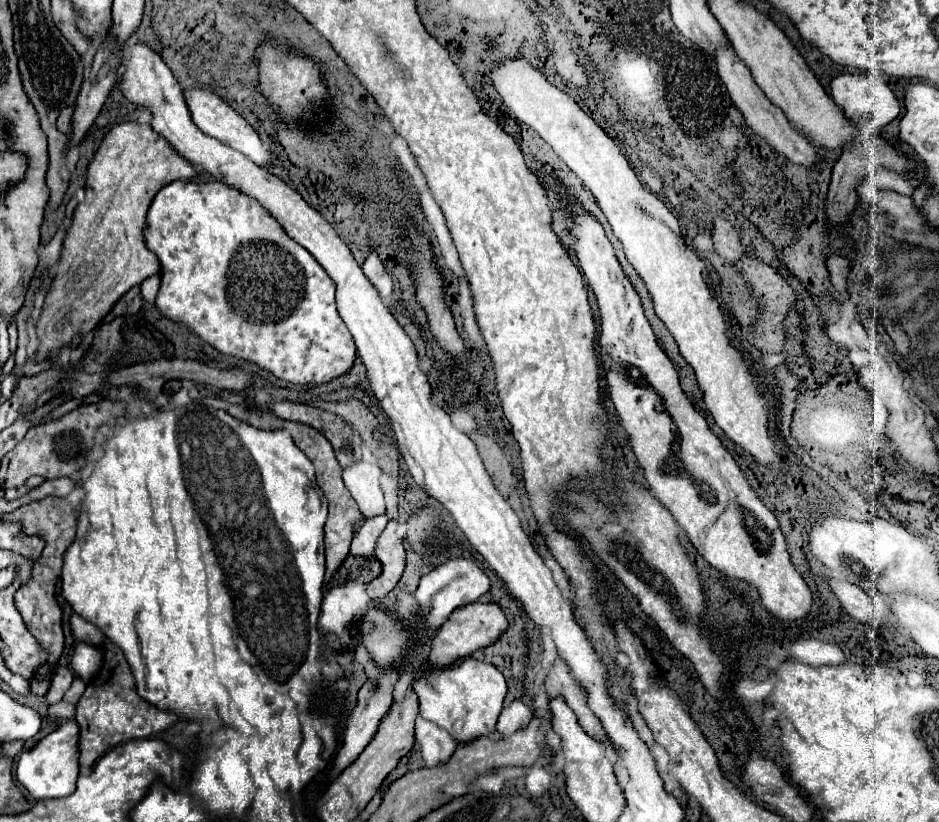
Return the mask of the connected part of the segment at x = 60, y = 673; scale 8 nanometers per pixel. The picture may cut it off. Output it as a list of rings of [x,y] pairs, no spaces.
[[[58,668],[58,670],[54,672],[54,676],[52,676],[52,686],[50,686],[48,694],[46,694],[46,700],[48,700],[50,704],[58,704],[58,702],[62,700],[64,692],[70,688],[72,678],[74,678],[74,674],[72,674],[70,670]]]

